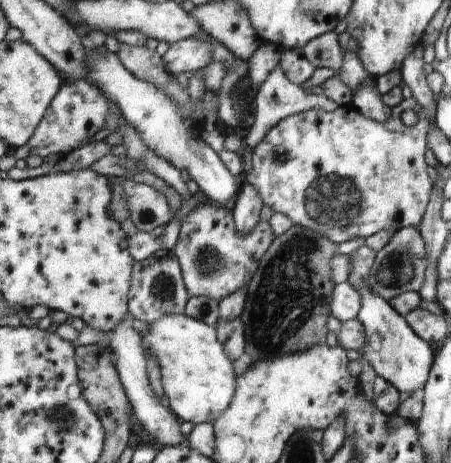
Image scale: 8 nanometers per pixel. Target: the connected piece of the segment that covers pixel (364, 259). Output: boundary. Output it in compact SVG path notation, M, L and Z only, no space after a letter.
M360 245L349 255L352 267L347 283L362 297L361 309L356 318L365 326L367 335L367 344L361 353L372 363L372 369L379 377L384 377L400 394L412 395L414 391L426 387L435 365L434 355L428 347L429 344L408 326L404 317L396 313L386 299L378 297L368 289L367 276L376 261L376 255L377 253L366 245Z

